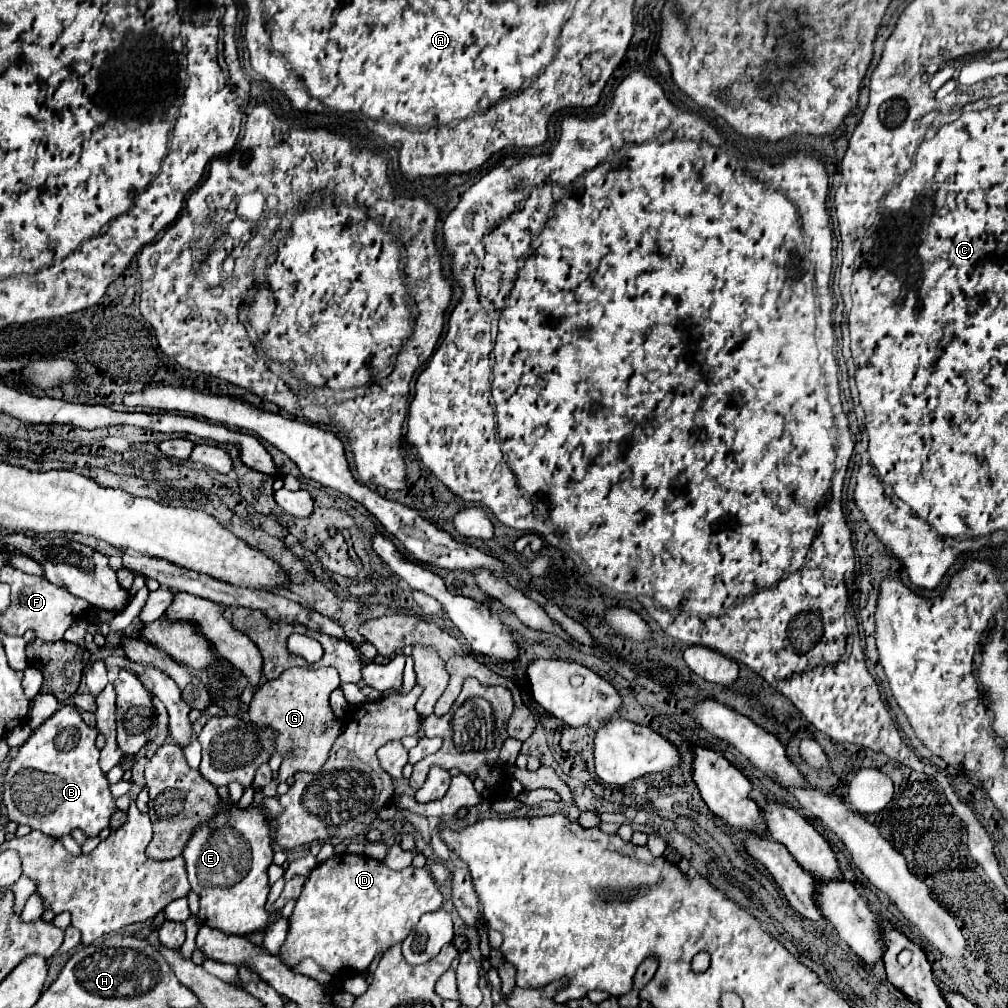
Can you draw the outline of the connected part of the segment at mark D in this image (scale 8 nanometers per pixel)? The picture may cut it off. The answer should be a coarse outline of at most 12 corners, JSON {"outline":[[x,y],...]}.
{"outline":[[317,864],[281,960],[365,972],[443,896],[427,868]]}

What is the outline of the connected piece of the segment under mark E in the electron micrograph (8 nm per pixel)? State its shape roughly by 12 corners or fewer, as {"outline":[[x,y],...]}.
{"outline":[[223,804],[183,850],[199,920],[267,926],[271,834],[263,812]]}

